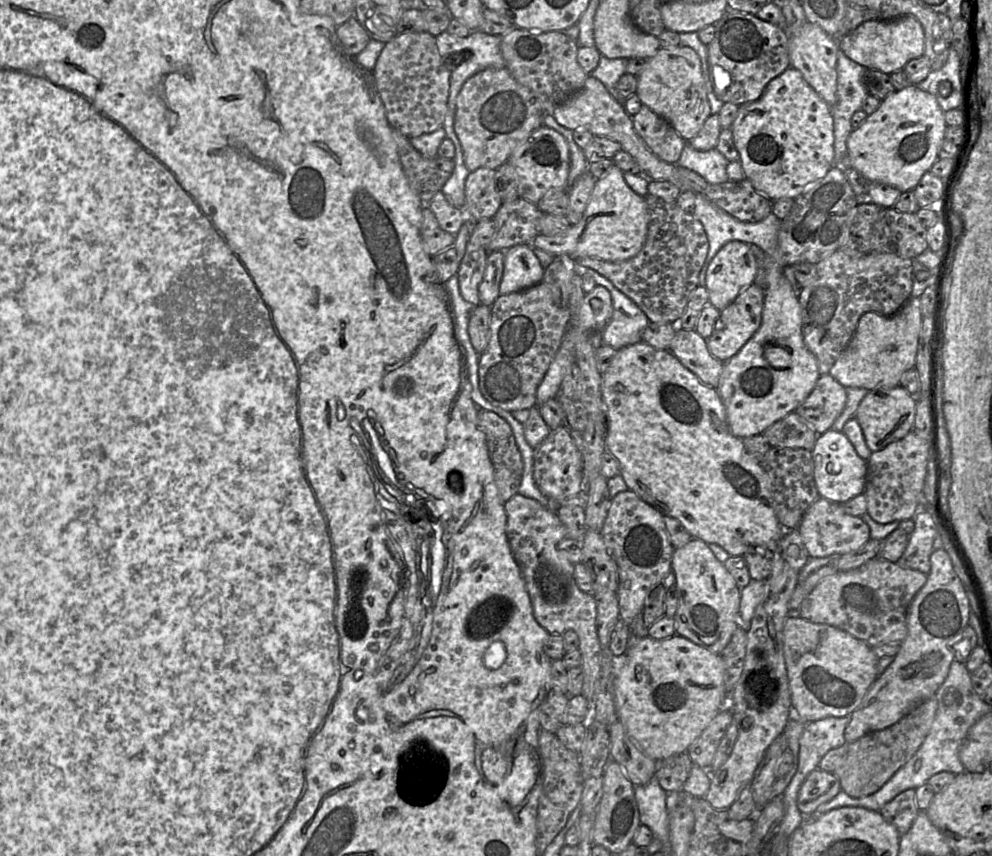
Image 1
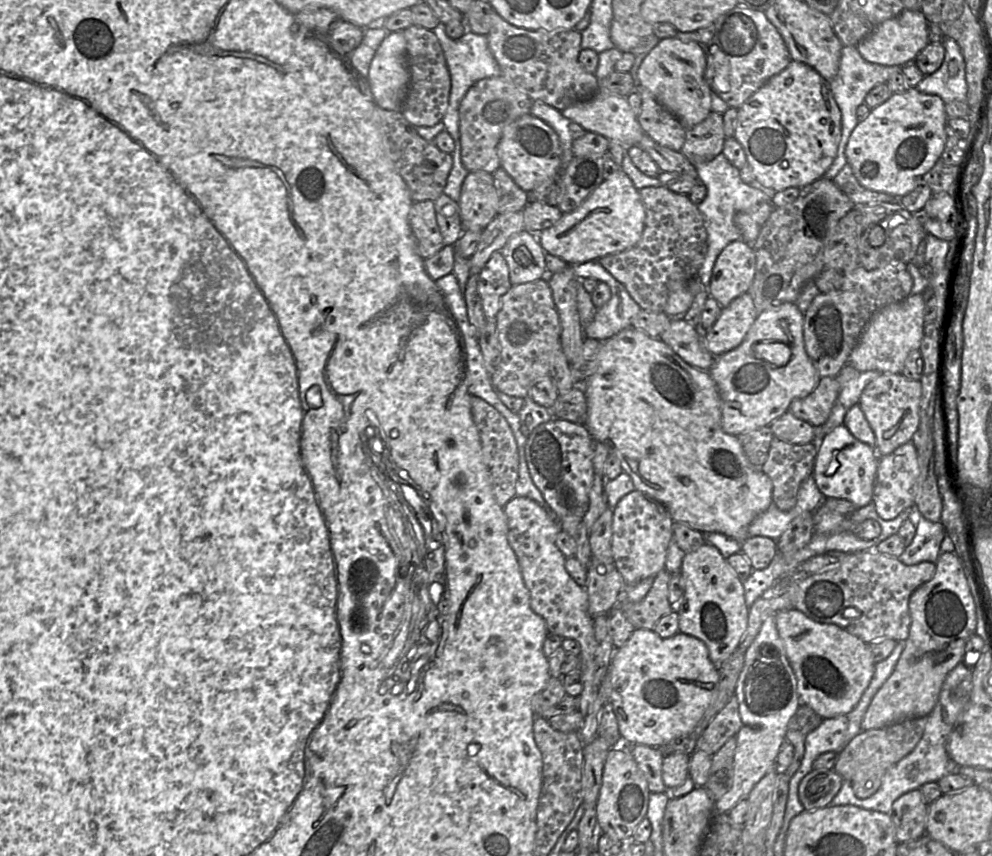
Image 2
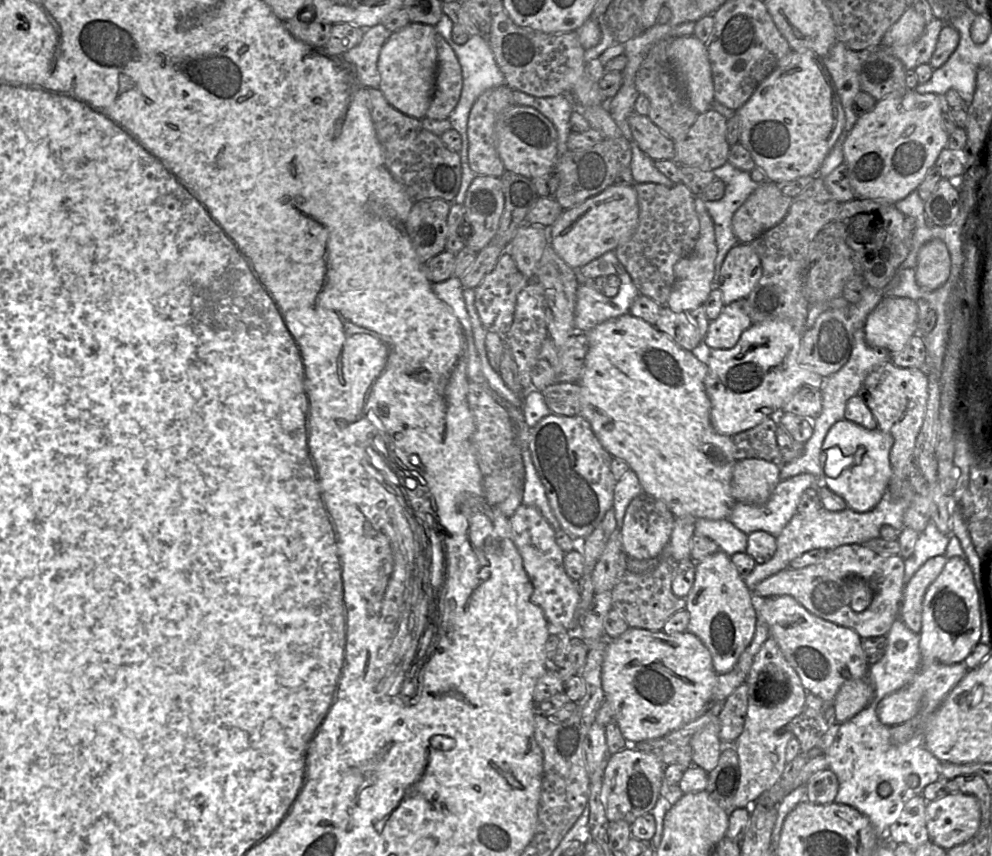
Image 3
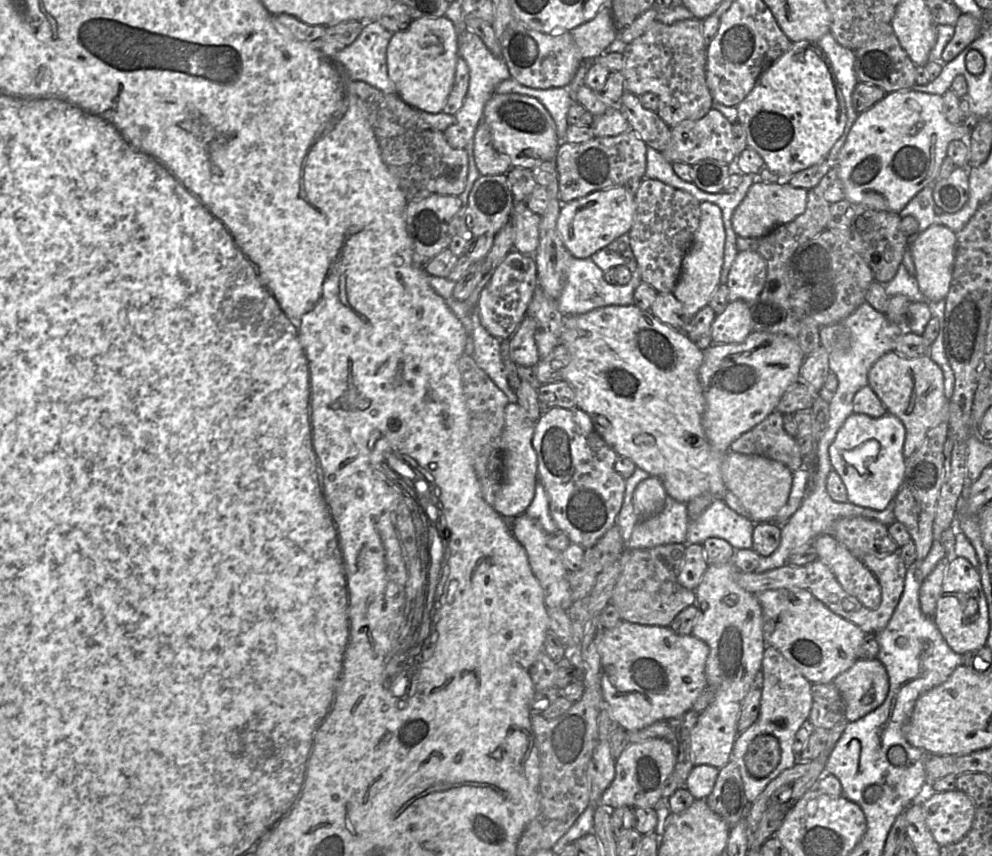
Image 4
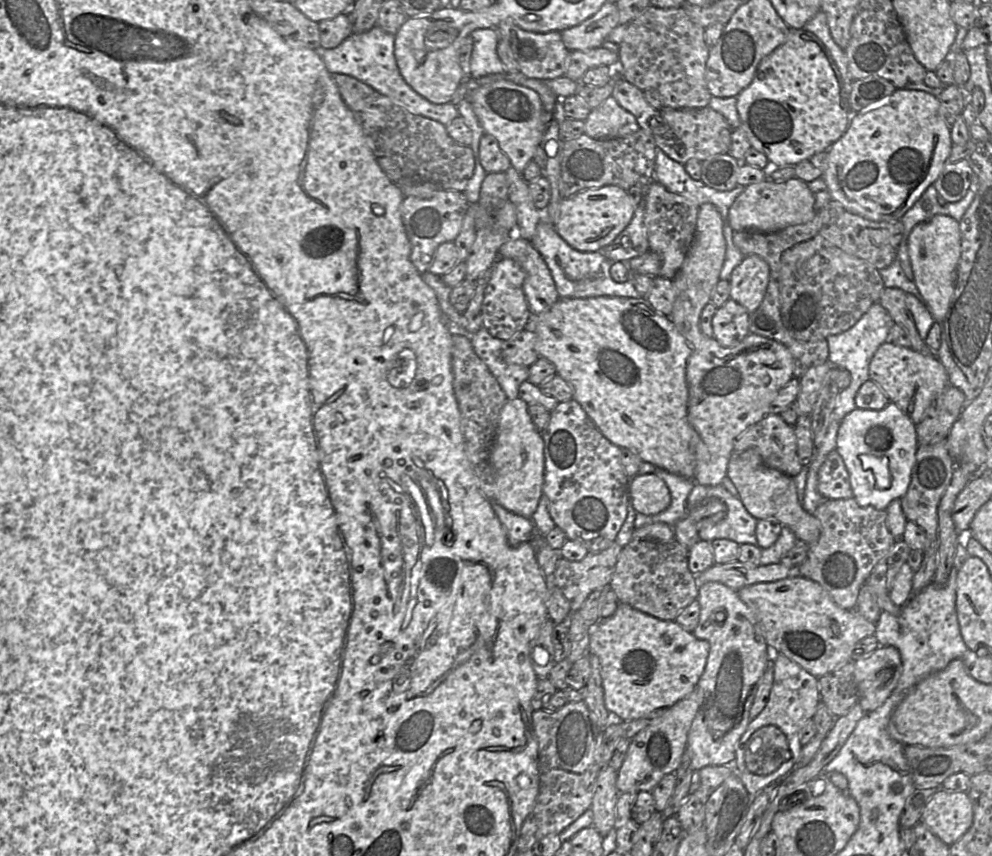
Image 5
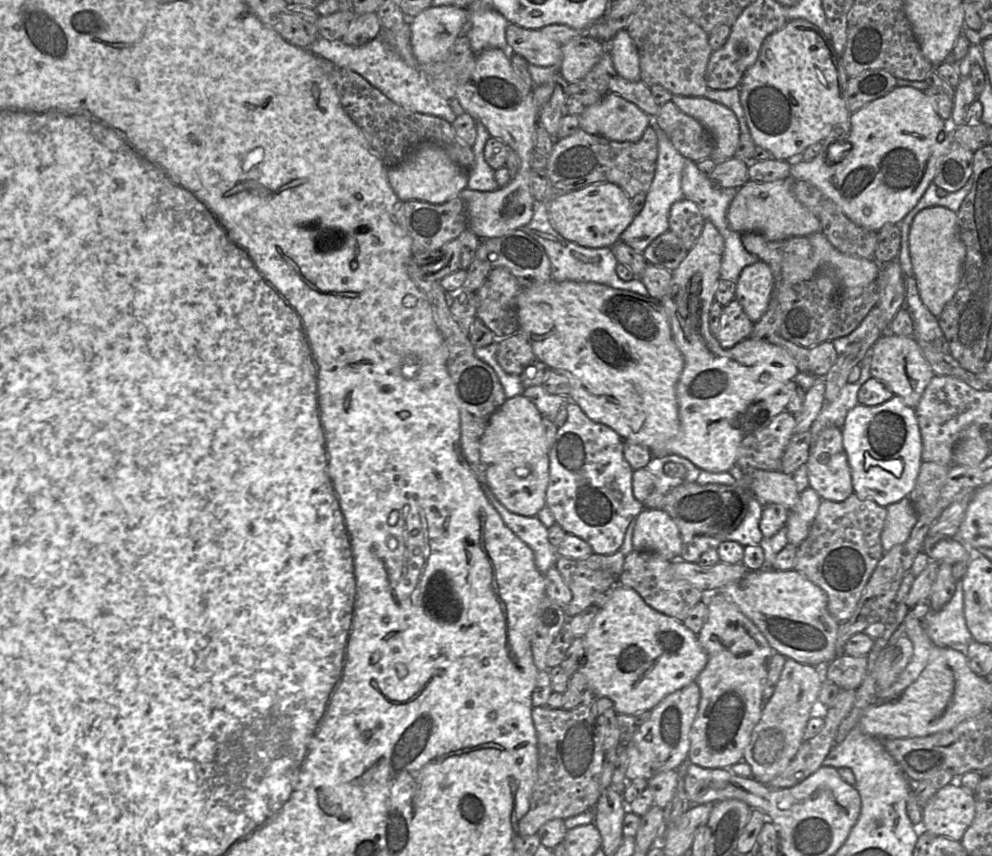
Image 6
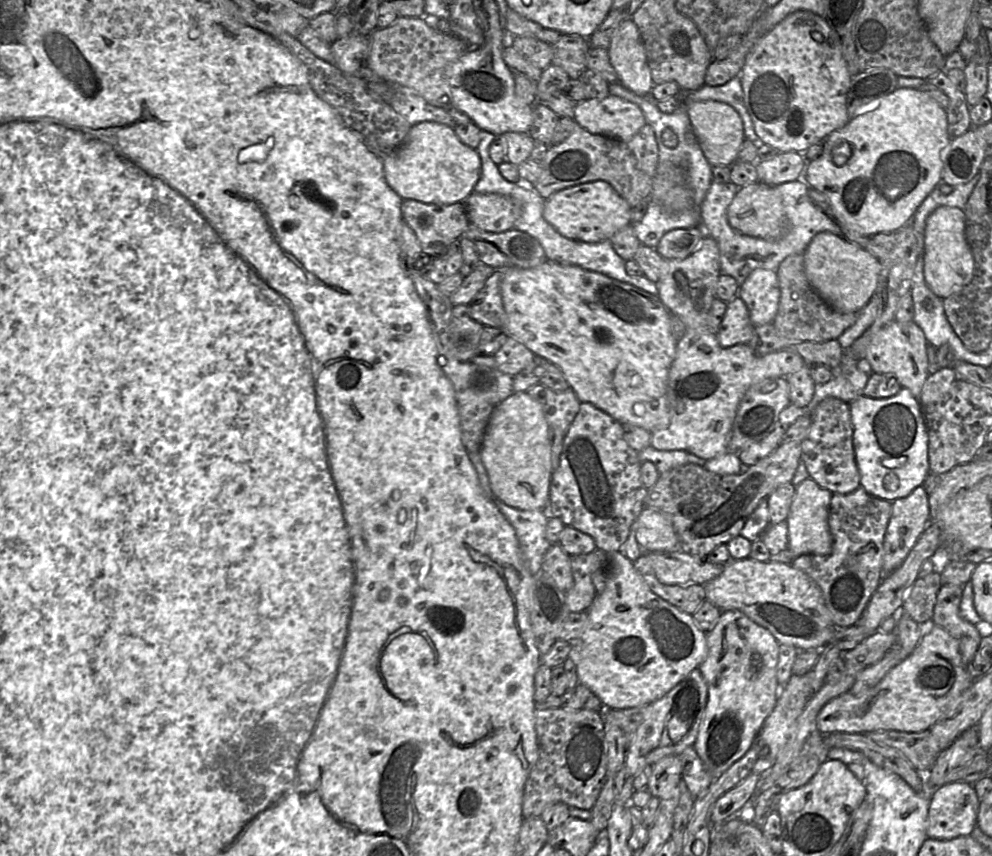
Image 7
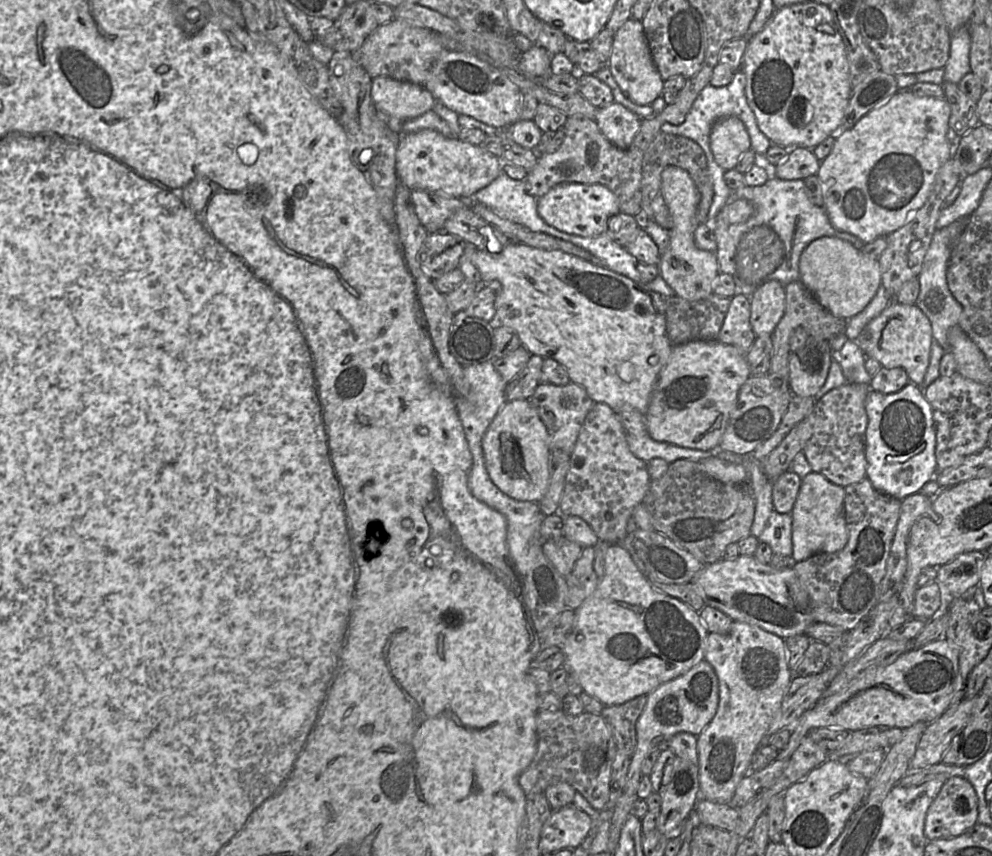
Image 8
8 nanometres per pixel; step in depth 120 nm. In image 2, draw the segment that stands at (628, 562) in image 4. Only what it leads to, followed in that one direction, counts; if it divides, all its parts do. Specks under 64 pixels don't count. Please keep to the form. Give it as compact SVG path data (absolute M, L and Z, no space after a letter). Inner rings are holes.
M663 569L654 577L649 592L641 601L621 601L619 607L635 629L653 630L660 618L673 611L668 598L670 579L671 574Z

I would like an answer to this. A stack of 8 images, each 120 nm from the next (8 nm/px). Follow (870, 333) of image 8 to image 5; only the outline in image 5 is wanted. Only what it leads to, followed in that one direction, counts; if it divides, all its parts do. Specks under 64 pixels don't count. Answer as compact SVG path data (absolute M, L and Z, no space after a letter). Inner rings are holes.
M886 341L879 346L869 365L869 379L874 381L912 422L919 424L925 411L950 384L945 367L936 356L927 356L912 348Z

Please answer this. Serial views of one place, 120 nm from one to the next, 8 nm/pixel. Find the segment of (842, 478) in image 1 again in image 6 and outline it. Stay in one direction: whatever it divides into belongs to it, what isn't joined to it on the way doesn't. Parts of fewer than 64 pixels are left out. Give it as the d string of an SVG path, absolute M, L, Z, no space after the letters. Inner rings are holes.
M893 396L875 406L857 404L842 427L843 446L852 474L854 493L882 507L908 497L914 489L922 463L922 438L914 408Z

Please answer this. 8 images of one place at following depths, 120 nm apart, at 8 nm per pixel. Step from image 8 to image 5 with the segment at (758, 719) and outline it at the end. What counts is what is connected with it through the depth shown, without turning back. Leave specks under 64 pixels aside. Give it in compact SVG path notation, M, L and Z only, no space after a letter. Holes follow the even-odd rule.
M719 582L700 584L697 601L700 604L700 618L693 634L700 640L706 640L710 651L697 684L701 692L701 705L688 732L687 746L690 748L692 769L699 771L706 766L734 768L737 742L751 722L749 711L767 667L768 645L756 616L734 589Z

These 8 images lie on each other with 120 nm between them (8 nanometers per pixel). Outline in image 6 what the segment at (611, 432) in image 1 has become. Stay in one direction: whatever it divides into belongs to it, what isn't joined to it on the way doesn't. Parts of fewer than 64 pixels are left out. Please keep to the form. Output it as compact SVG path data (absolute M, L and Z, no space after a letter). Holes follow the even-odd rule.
M549 280L530 287L522 287L517 300L519 332L529 341L536 359L545 362L552 370L566 376L570 383L571 401L580 406L582 411L594 422L604 424L618 433L623 440L628 440L647 447L651 451L664 448L673 439L680 428L677 384L684 368L684 359L674 341L672 329L664 307L659 300L631 291L612 288L594 282L575 282Z

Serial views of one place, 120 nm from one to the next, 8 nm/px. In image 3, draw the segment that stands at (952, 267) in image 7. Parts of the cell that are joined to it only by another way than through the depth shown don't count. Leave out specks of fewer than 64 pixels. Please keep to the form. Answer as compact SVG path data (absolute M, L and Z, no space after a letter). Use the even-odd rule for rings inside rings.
M940 239L924 244L917 256L917 284L925 291L936 290L946 283L950 273L951 258L946 244Z

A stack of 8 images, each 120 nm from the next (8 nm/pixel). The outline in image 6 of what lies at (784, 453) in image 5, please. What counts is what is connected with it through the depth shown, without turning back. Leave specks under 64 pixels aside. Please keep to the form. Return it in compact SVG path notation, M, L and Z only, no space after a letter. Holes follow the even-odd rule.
M783 411L763 429L745 434L737 450L737 465L742 469L780 471L785 448L795 433L795 416Z

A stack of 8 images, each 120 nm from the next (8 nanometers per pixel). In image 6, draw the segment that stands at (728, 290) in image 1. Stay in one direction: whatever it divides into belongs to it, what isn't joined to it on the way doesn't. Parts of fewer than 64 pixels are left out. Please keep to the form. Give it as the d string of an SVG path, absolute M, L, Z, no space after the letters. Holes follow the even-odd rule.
M759 260L746 266L735 281L735 298L752 322L766 312L774 291L773 273L765 262Z

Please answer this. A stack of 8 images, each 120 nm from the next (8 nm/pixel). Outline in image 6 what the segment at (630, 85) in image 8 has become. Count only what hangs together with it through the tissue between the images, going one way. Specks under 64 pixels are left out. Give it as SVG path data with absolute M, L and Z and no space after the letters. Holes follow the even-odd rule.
M626 29L616 33L607 49L615 71L624 79L640 81L640 62L637 48Z

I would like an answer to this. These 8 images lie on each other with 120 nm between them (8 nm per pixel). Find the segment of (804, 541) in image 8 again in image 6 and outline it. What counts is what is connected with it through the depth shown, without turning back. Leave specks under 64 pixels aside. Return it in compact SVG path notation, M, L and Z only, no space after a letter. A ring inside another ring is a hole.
M810 486L799 493L799 502L793 510L789 511L786 521L787 539L790 544L799 547L807 538L821 500Z

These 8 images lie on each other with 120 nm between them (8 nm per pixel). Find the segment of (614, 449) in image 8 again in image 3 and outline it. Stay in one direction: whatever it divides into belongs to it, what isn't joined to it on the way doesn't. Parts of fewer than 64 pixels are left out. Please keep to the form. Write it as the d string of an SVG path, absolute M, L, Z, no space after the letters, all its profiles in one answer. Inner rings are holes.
M550 413L542 418L530 430L529 450L560 528L581 542L613 507L617 482L610 468L613 457L602 447L590 423L581 415Z

